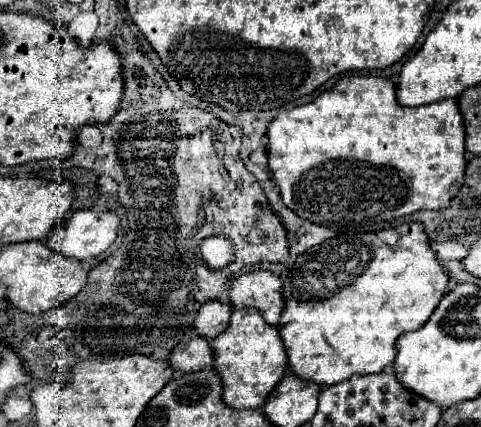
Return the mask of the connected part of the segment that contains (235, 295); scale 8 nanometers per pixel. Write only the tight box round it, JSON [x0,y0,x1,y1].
[230,270,284,324]

